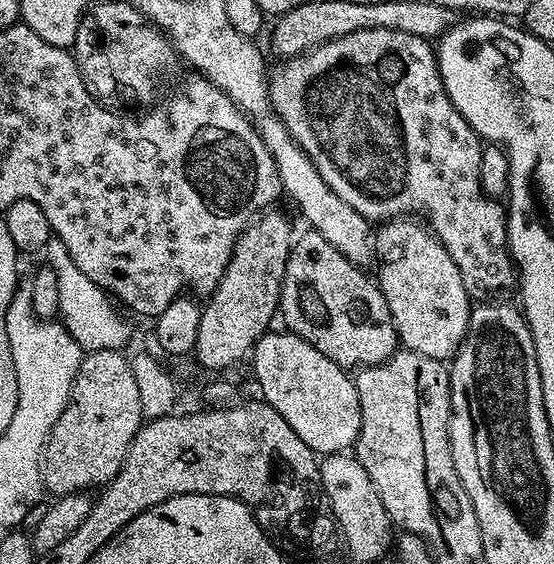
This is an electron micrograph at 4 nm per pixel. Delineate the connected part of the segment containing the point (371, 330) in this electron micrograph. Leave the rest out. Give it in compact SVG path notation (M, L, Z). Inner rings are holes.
M305 231L292 242L282 277L279 317L285 320L284 328L299 335L299 339L307 339L315 351L346 371L383 363L399 349L387 301L376 280L365 272L362 266L335 251L323 235Z

